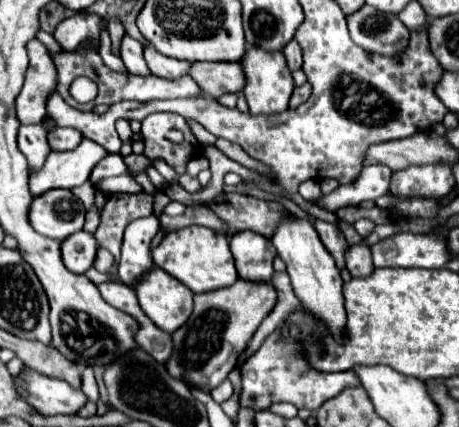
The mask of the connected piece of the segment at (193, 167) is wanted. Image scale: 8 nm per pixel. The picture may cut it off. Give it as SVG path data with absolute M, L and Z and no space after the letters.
M196 156L196 158L192 158L192 160L188 162L186 172L188 172L190 176L198 176L198 172L204 170L204 168L208 168L208 158L206 158L206 156Z

